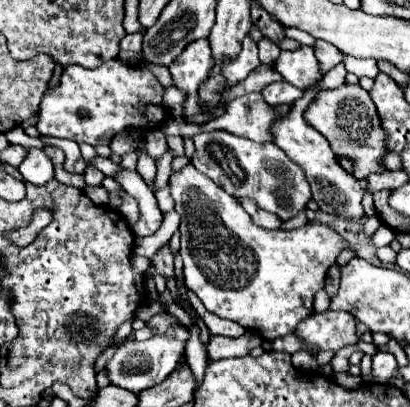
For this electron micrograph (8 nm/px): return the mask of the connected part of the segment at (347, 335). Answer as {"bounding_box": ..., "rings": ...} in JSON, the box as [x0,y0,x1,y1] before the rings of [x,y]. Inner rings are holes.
{"bounding_box":[293,312,359,354],"rings":[[[313,312],[293,332],[307,346],[305,350],[311,354],[317,352],[339,352],[349,344],[357,344],[359,338],[355,334],[355,316],[349,312]]]}

